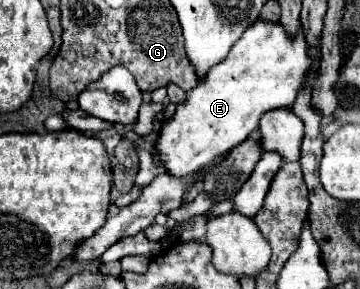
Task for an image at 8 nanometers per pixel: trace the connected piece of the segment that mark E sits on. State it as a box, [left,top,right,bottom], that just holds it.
[154,24,310,176]

